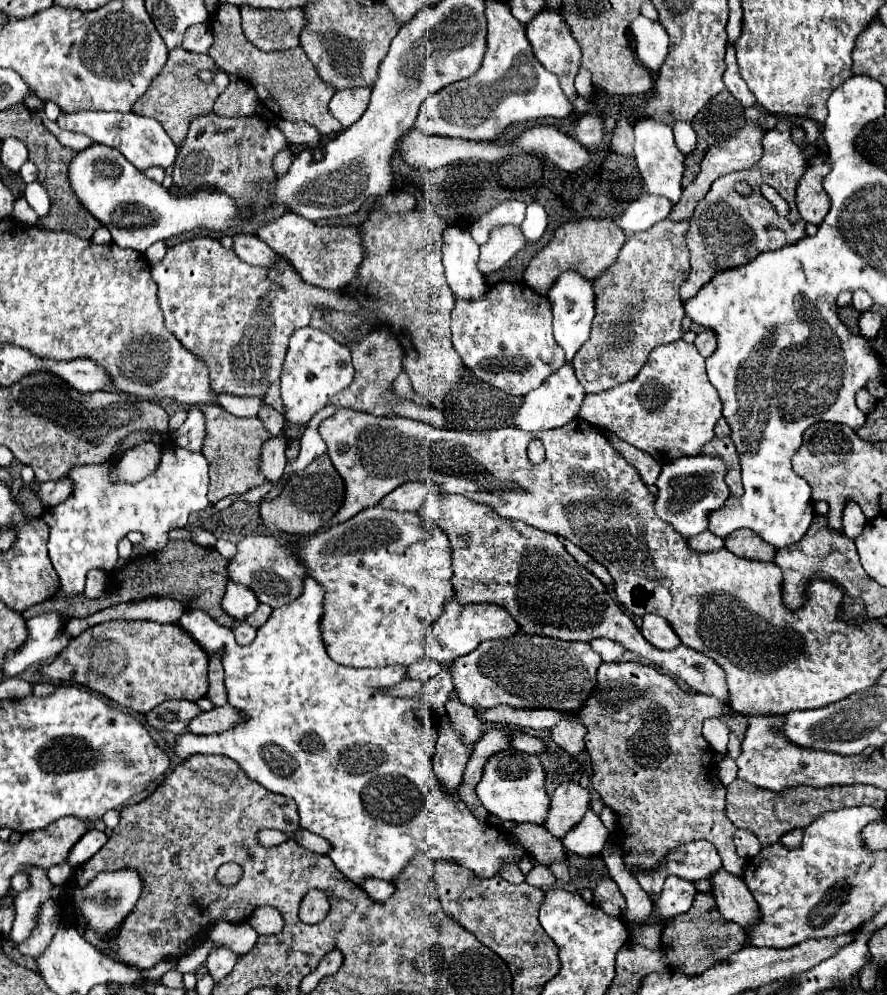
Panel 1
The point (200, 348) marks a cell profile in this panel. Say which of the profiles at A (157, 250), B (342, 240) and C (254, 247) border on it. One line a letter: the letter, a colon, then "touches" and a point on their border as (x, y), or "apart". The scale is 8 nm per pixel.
A: touches (161, 260)
B: touches (306, 281)
C: touches (250, 263)

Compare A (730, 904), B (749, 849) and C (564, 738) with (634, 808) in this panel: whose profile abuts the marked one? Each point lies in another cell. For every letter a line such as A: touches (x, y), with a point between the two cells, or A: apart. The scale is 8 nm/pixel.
A: touches (731, 873)
B: touches (735, 848)
C: touches (579, 723)

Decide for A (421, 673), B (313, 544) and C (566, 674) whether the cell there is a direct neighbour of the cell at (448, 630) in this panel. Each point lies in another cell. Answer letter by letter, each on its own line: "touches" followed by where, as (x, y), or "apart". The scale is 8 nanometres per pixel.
A: touches (435, 660)
B: touches (434, 622)
C: touches (481, 643)

